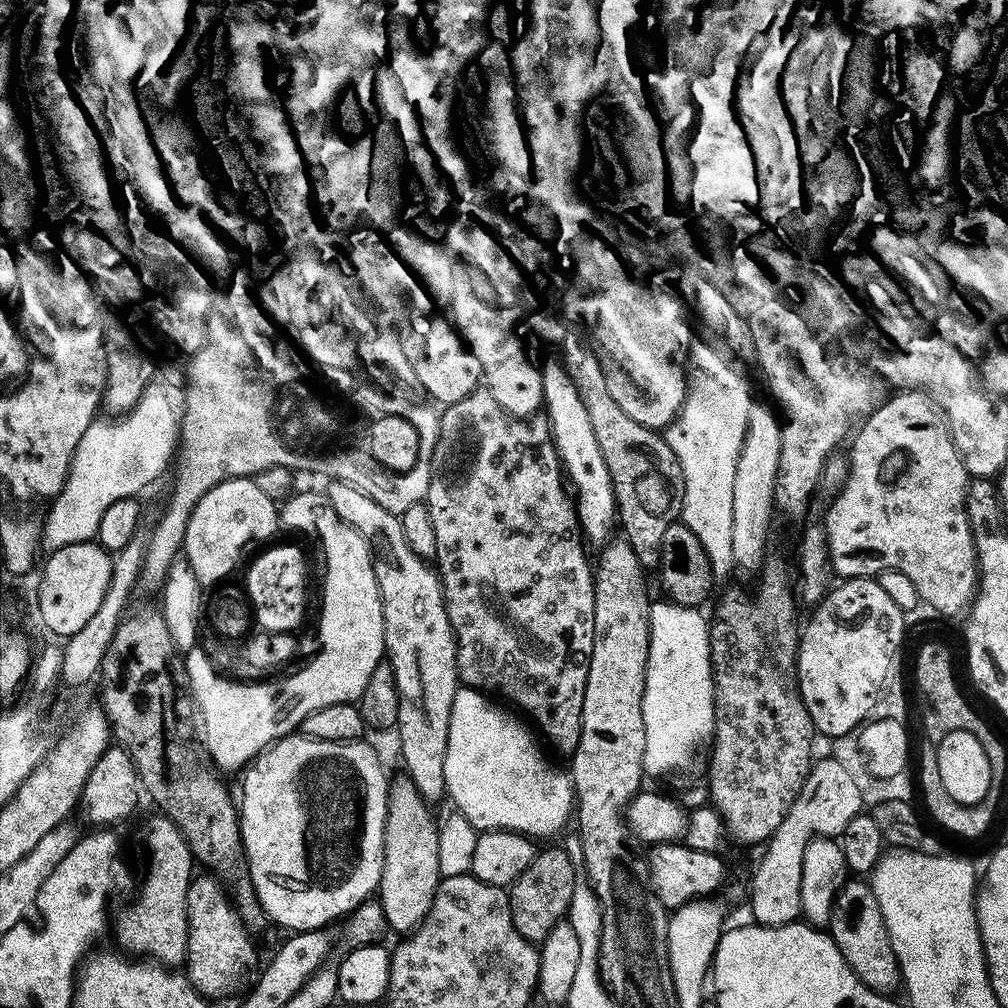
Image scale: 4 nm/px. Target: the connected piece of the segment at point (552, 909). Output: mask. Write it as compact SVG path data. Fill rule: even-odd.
M548 848L537 851L535 858L522 870L518 879L510 885L508 901L510 914L514 918L514 930L522 934L522 938L533 942L543 942L554 930L556 924L561 923L569 915L574 898L574 890L578 883L576 877L578 864L571 860L560 848Z

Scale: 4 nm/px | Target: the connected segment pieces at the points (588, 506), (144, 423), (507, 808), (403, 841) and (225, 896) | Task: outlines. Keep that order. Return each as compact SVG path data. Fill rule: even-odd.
M563 363L543 365L542 371L542 408L546 413L548 428L552 431L552 443L560 455L562 471L574 493L576 515L583 539L589 545L603 545L613 535L612 524L614 528L618 517L610 474L606 470L606 462L602 462L602 450L598 450L594 429L590 427L590 417L586 415L586 406L582 406L582 398L578 398L578 390L574 390L574 382L570 382L570 374L566 374Z
M149 384L142 398L123 416L97 418L82 434L66 482L51 501L48 517L42 520L41 549L54 553L62 546L95 541L99 532L101 535L110 506L119 499L139 497L151 480L163 474L167 464L169 467L178 446L178 412L172 409L168 392L158 384Z
M457 687L454 706L450 710L450 730L444 767L447 799L452 799L456 803L455 811L466 817L478 830L519 832L521 836L529 838L556 836L574 812L574 793L569 777L565 773L563 776L558 769L548 765L547 758L536 749L536 740L528 733L529 725L523 719L515 720L507 707L491 702L496 703L477 689Z
M407 774L393 779L388 785L388 809L384 831L384 865L380 875L378 903L384 911L384 923L400 934L411 934L428 917L441 882L438 866L437 821L428 817L429 809L421 800L414 782Z
M197 875L188 885L186 975L205 998L232 996L252 972L252 963L256 960L256 952L252 949L253 937L241 922L229 889L215 875L204 875L208 876Z

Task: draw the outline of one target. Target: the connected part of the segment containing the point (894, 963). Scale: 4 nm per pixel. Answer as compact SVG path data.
M849 879L836 893L832 905L830 935L842 958L846 958L850 970L854 970L856 977L865 986L881 994L892 994L895 993L892 991L899 989L902 984L900 963L894 954L894 946L882 918L882 906L878 906L878 898L874 898L872 893L872 885L865 881L863 884L860 880L863 879Z

